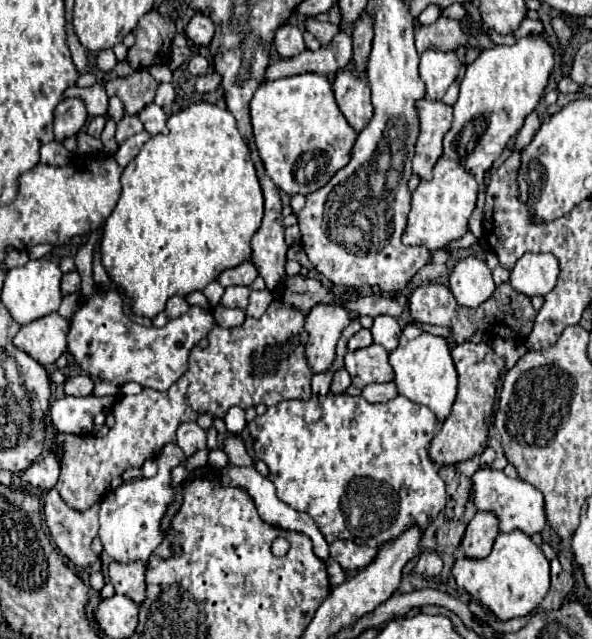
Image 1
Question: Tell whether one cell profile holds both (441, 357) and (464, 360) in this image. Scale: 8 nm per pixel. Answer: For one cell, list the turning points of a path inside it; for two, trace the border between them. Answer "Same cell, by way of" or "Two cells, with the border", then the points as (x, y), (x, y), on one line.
Two cells, with the border (439, 424), (443, 423), (445, 418), (451, 413), (451, 408), (455, 403), (458, 392), (458, 372), (451, 356), (451, 346)

